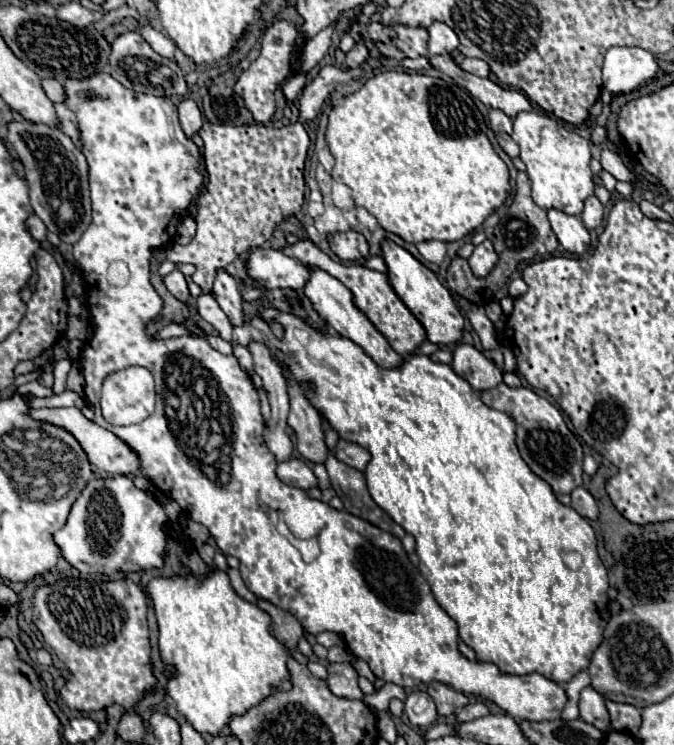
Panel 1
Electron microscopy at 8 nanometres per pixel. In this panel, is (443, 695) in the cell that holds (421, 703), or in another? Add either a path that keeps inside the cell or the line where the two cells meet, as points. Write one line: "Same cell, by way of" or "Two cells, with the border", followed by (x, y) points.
Two cells, with the border (425, 689), (426, 693), (428, 693), (428, 695), (434, 700), (437, 712), (440, 715)

